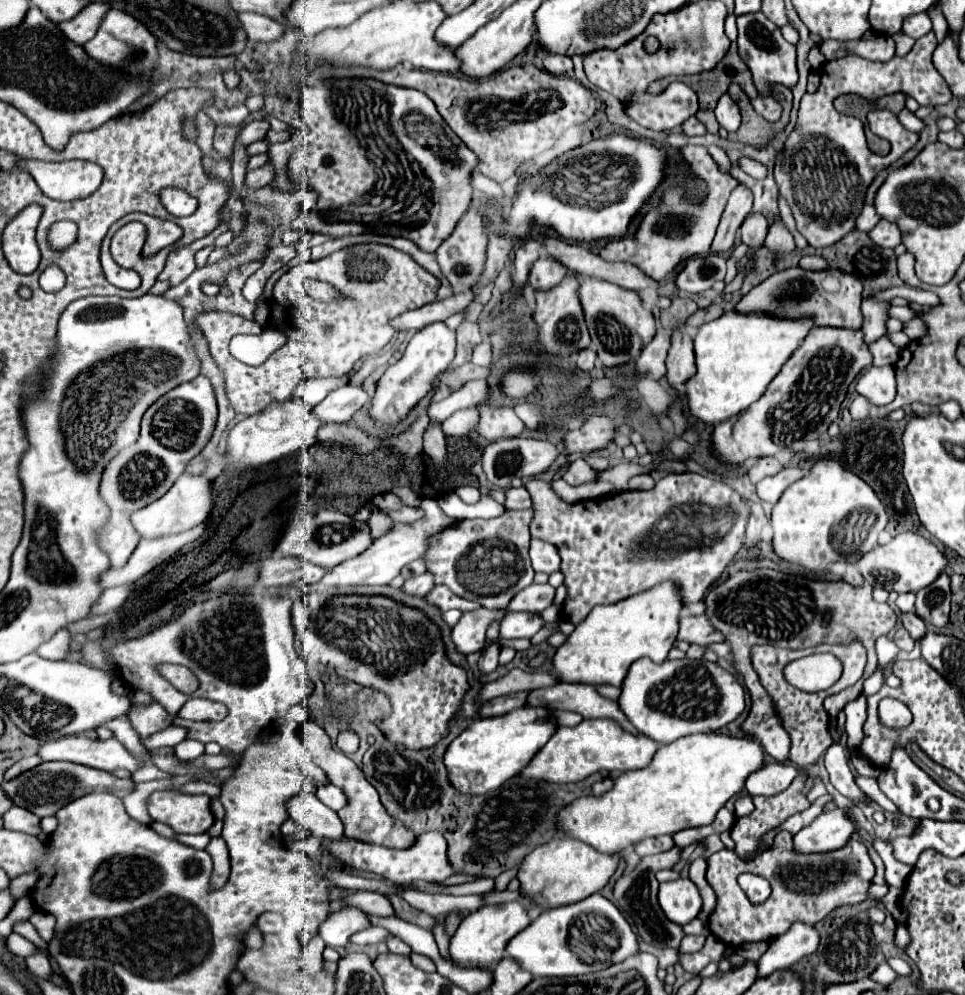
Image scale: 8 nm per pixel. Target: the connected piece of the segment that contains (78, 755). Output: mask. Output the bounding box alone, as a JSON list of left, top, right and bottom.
[38,736,142,772]

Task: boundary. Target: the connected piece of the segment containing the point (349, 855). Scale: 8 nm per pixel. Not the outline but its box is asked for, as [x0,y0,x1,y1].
[324,832,454,884]

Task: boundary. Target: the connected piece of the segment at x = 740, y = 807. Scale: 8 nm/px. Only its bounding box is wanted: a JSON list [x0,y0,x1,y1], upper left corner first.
[736,794,754,816]

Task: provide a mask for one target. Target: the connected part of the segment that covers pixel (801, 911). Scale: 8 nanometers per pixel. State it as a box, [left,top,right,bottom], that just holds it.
[706,830,874,946]

